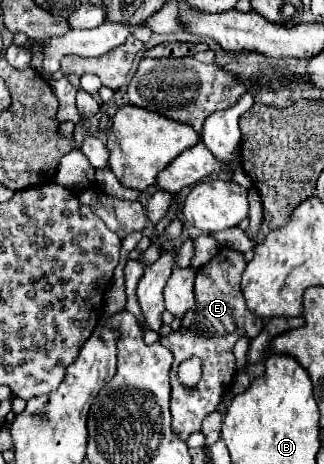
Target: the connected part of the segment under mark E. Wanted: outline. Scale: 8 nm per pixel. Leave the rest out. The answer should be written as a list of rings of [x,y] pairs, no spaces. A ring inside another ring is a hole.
[[[221,246],[219,252],[203,264],[195,274],[195,296],[197,296],[197,308],[193,308],[181,322],[181,328],[159,342],[173,352],[173,368],[171,368],[171,416],[173,416],[173,432],[187,440],[189,434],[201,430],[201,422],[207,414],[217,410],[219,400],[227,386],[231,384],[235,376],[235,356],[233,346],[239,338],[247,336],[249,340],[255,338],[261,330],[261,318],[255,316],[243,298],[241,292],[241,274],[245,270],[245,258],[239,250],[233,250],[229,246]],[[197,356],[201,360],[201,380],[197,386],[187,388],[177,378],[177,366]]]

